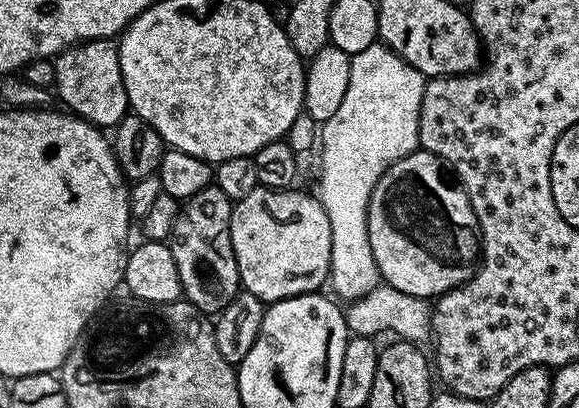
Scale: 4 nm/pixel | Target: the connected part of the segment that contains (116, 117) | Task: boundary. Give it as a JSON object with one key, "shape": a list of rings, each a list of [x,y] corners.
{"shape":[[[113,39],[99,41],[82,41],[80,45],[73,45],[57,54],[53,61],[55,67],[55,93],[62,101],[68,112],[82,117],[85,121],[98,127],[116,127],[130,112],[127,99],[127,87],[123,87],[123,71],[119,71],[119,55],[117,54],[118,42]]]}

